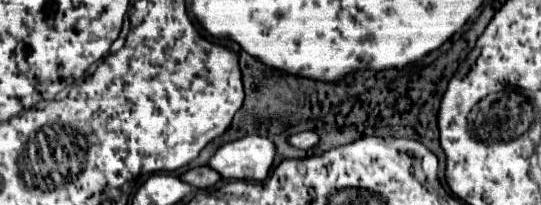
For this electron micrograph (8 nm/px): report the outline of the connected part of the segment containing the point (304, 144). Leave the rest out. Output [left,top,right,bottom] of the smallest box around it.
[290,132,318,150]

